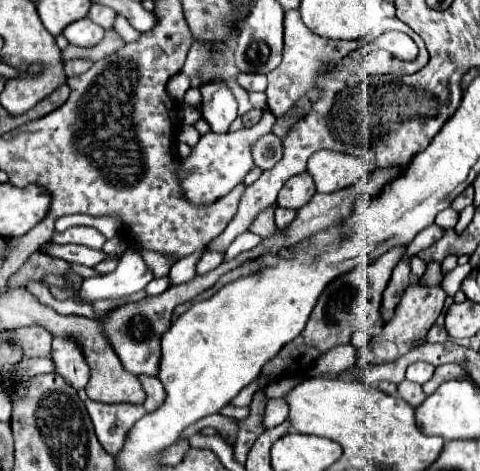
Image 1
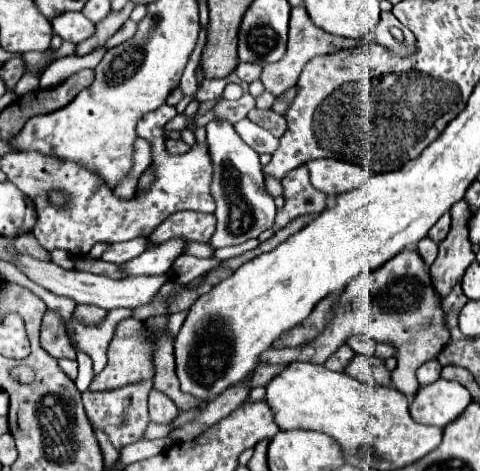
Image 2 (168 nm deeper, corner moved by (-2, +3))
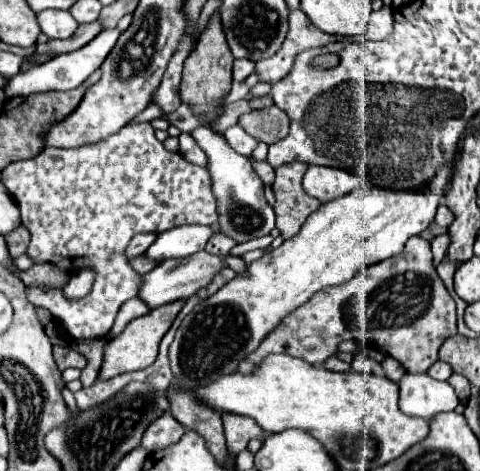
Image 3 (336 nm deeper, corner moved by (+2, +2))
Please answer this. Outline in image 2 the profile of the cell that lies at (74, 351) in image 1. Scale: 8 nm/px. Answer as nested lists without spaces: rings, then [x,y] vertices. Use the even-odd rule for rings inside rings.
[[[114,308],[98,324],[84,324],[84,322],[76,320],[76,316],[70,318],[68,340],[76,350],[80,350],[92,358],[94,374],[100,374],[102,368],[106,366],[106,348],[114,336],[114,328],[120,320],[124,320],[128,316],[132,316],[132,310]]]

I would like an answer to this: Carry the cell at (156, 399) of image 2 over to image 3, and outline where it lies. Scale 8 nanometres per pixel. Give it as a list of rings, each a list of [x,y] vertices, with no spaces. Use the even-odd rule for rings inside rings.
[[[162,415],[156,423],[152,423],[152,427],[148,427],[148,433],[144,433],[142,447],[148,453],[154,453],[178,443],[184,433],[186,429],[172,415]]]

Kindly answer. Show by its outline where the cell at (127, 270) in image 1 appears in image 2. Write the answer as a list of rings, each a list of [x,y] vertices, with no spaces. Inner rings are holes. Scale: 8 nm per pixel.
[[[168,240],[160,246],[154,246],[150,252],[142,252],[140,256],[120,264],[120,270],[124,274],[124,278],[132,278],[132,276],[158,276],[170,270],[172,262],[182,254],[186,246],[186,240]]]

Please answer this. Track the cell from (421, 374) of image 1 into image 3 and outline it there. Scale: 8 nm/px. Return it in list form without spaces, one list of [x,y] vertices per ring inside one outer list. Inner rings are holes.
[[[436,361],[436,363],[428,369],[428,375],[434,377],[434,379],[438,379],[438,381],[448,381],[452,373],[454,373],[452,367],[450,367],[448,363],[444,363],[444,361]]]

